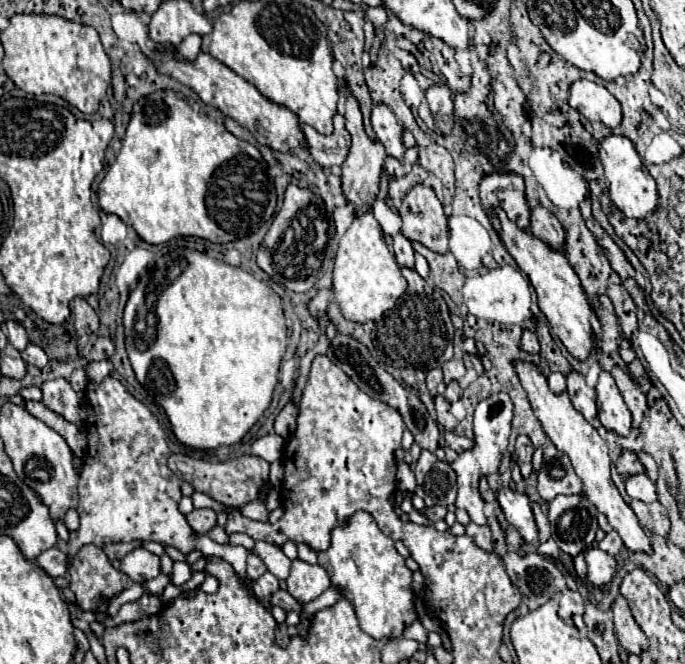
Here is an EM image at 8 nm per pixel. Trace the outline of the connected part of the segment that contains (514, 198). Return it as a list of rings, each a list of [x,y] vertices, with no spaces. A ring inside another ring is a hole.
[[[491,172],[485,174],[479,186],[481,204],[485,210],[491,206],[503,208],[519,228],[529,228],[529,206],[525,200],[523,178],[513,172]]]

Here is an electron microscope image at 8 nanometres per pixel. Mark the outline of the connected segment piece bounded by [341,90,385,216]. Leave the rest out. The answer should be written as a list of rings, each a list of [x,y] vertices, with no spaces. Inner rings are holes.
[[[347,90],[347,112],[345,112],[345,120],[347,120],[347,132],[351,134],[351,148],[349,148],[349,156],[341,166],[341,188],[343,194],[347,198],[347,202],[355,204],[355,216],[369,212],[377,192],[379,192],[379,176],[381,176],[381,168],[383,168],[383,158],[385,158],[385,150],[379,142],[373,142],[367,138],[365,130],[363,130],[363,120],[361,120],[361,112],[359,112],[359,104],[357,100],[349,94]]]

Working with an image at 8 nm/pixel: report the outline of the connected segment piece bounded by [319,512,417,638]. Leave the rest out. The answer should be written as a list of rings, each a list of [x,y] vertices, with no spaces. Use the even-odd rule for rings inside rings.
[[[357,512],[347,526],[331,532],[331,548],[319,552],[319,566],[323,566],[333,584],[345,590],[355,606],[355,614],[363,632],[373,638],[401,636],[405,624],[417,616],[413,612],[411,570],[405,566],[405,558],[397,554],[393,540],[385,536],[371,514]]]

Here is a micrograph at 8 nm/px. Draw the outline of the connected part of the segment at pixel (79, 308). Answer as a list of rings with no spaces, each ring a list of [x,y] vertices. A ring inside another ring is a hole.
[[[77,296],[77,298],[73,300],[73,316],[75,316],[77,336],[97,332],[97,328],[99,328],[99,318],[97,318],[95,310],[85,302],[85,298]]]

